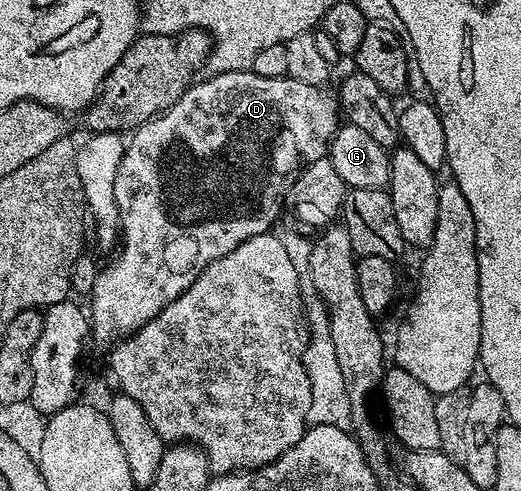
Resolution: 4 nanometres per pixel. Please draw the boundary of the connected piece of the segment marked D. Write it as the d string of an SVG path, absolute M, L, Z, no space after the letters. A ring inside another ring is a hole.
M233 71L232 73L217 73L208 76L208 81L196 80L169 107L164 113L147 121L130 134L123 150L121 167L117 167L117 179L113 183L113 195L117 195L117 207L119 208L119 223L121 226L121 240L117 245L115 258L103 265L98 270L95 281L90 282L89 294L91 293L91 309L89 308L89 333L92 338L99 341L111 341L118 343L124 337L130 337L144 325L153 320L173 299L177 299L189 288L221 255L229 255L233 247L241 247L245 239L253 239L253 235L261 235L272 228L271 224L279 217L279 212L285 209L287 188L292 181L317 159L328 156L331 138L341 124L341 108L334 92L326 93L326 88L310 85L309 83L297 83L292 77L266 77L250 71Z

